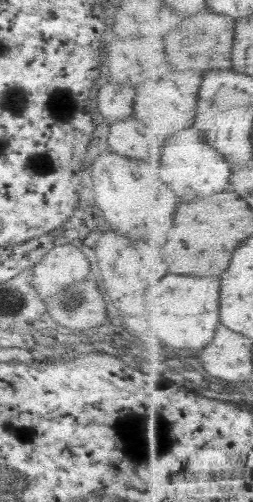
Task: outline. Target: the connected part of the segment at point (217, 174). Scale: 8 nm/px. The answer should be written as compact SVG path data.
M190 127L190 129L176 133L176 137L172 139L172 147L174 149L168 147L164 153L162 165L168 171L162 173L162 179L166 179L166 183L170 183L170 187L174 187L174 191L178 191L178 195L182 195L182 199L192 201L192 199L198 199L204 195L214 195L214 193L226 191L224 185L230 183L232 165L218 149L214 149L214 145L204 141L200 129Z

